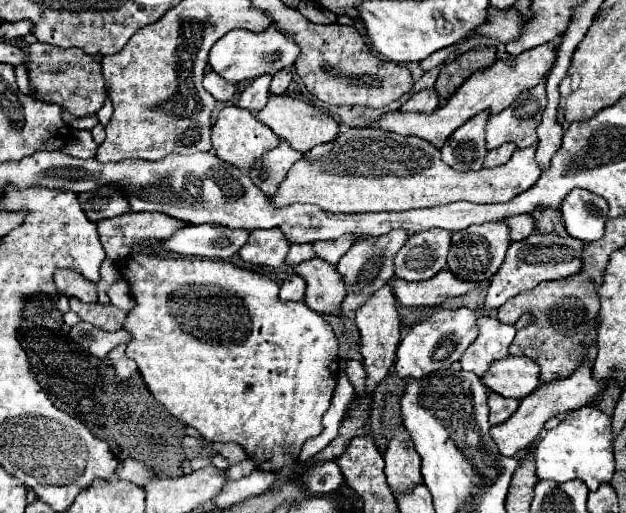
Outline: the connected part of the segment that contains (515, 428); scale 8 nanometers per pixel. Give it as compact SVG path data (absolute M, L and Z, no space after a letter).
M582 363L580 369L576 369L568 379L558 379L556 383L544 383L532 395L526 395L520 401L518 411L508 421L504 421L502 425L492 427L490 429L490 435L496 441L496 445L498 445L498 449L500 449L502 455L514 457L518 453L526 453L528 447L536 441L536 437L544 429L544 423L550 417L560 415L560 413L566 413L566 411L580 409L584 405L592 405L594 403L594 397L598 393L602 393L606 387L608 387L608 381L594 379L592 377L592 365L590 363Z

